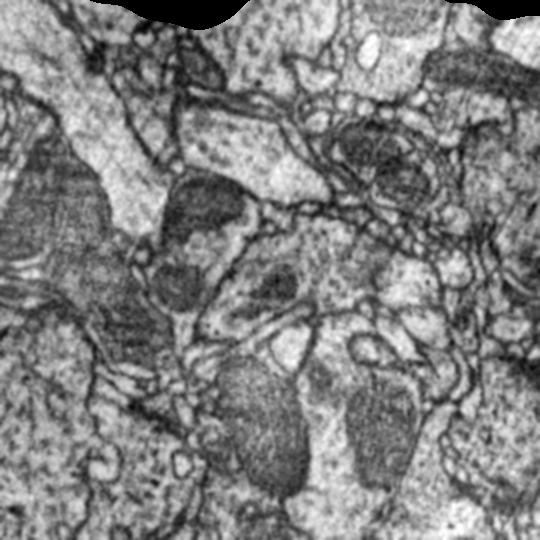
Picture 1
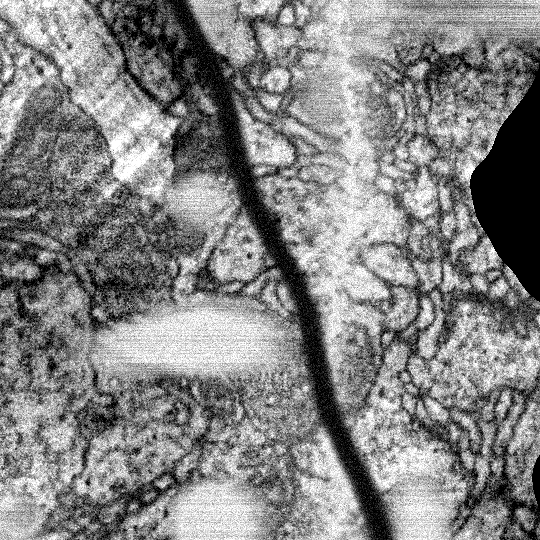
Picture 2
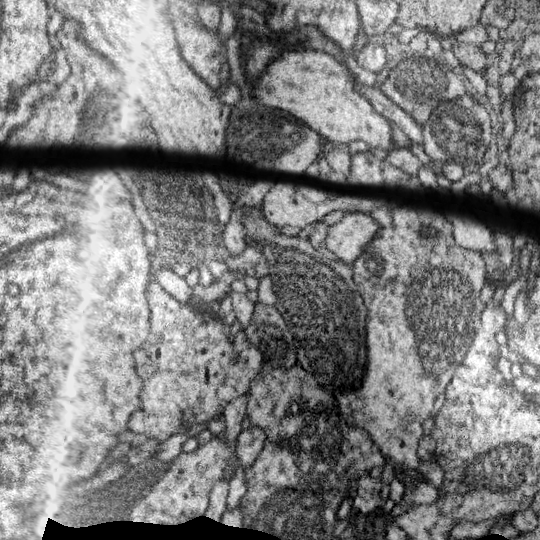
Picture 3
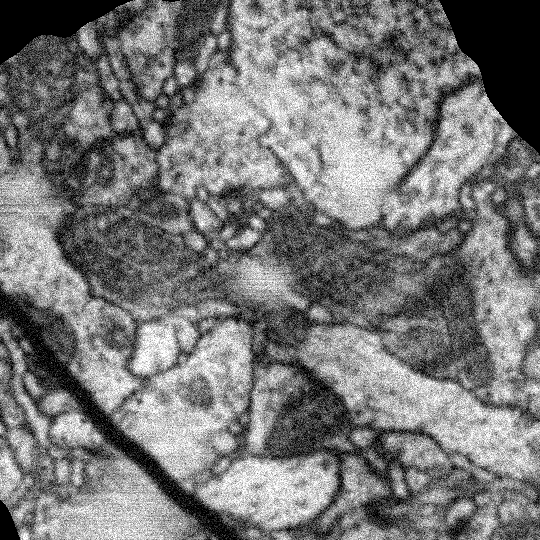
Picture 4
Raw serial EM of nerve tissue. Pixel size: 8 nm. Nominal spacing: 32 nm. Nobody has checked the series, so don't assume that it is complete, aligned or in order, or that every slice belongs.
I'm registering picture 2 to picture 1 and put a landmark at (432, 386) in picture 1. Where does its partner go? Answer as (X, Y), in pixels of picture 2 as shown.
(391, 321)

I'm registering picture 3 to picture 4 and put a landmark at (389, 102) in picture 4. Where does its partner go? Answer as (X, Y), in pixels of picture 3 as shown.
(24, 314)

